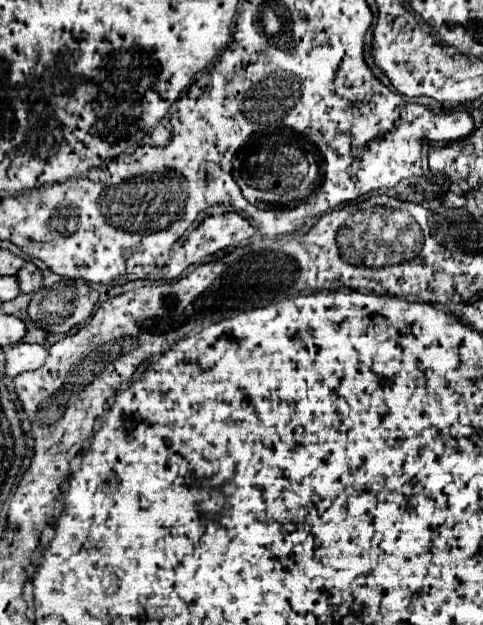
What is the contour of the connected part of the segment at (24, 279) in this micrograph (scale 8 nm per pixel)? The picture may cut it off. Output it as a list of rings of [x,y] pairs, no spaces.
[[[26,262],[26,264],[20,268],[20,272],[18,272],[16,276],[18,276],[20,290],[22,290],[24,294],[36,292],[36,290],[42,288],[42,280],[44,280],[44,278],[42,278],[40,268],[38,268],[34,262]]]

